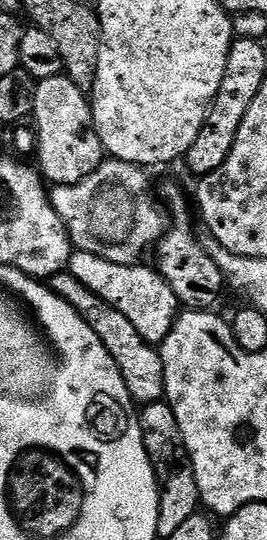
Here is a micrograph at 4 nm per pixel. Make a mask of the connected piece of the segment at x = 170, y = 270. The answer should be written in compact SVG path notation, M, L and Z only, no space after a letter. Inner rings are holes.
M176 185L167 186L166 200L165 203L168 205L173 226L167 227L166 232L163 233L156 245L158 273L168 282L168 286L172 286L179 305L190 310L213 309L218 295L221 294L222 288L224 289L224 277L220 266L216 266L216 262L206 253L205 243L194 237L194 232L190 229L190 208L186 205L186 200ZM168 203L170 203L170 208Z

